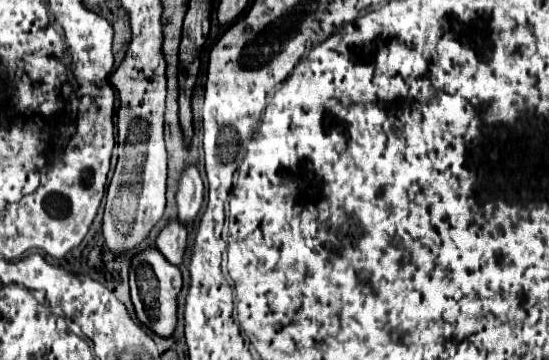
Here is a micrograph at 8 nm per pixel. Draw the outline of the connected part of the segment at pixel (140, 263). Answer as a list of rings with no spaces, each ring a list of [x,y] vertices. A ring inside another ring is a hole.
[[[149,245],[131,257],[129,285],[131,285],[131,301],[135,305],[137,319],[143,325],[147,325],[153,333],[161,337],[169,337],[177,323],[177,293],[181,291],[179,267],[165,261],[165,255],[161,255],[161,251],[155,245]]]

